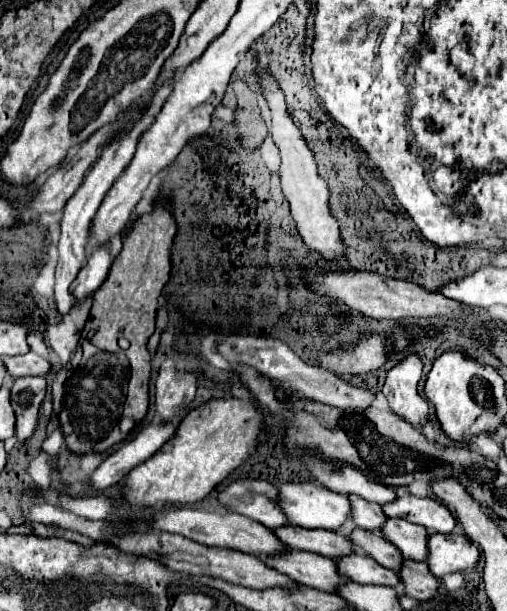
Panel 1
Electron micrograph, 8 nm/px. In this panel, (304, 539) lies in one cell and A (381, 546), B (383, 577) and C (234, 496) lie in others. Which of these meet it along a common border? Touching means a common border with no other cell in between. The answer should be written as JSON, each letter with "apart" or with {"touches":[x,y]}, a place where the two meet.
{"A":{"touches":[352,543]},"B":{"touches":[347,555]},"C":{"touches":[279,526]}}

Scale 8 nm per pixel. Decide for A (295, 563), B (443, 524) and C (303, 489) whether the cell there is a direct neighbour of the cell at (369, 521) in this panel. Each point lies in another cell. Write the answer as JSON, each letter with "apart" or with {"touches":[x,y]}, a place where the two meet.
{"A":"apart","B":{"touches":[384,512]},"C":{"touches":[351,507]}}

